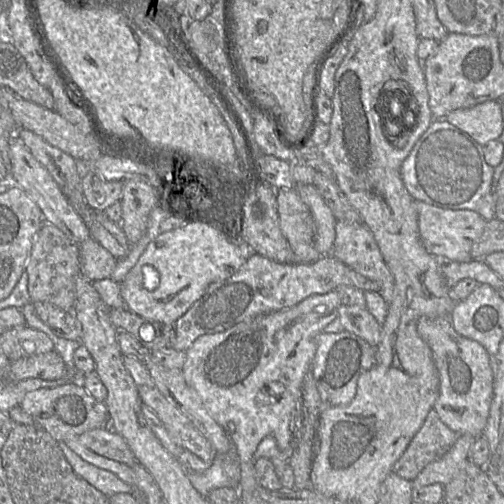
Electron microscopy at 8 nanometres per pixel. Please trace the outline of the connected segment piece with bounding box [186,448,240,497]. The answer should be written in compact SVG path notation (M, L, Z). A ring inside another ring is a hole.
M232 448L227 454L217 454L211 466L203 472L186 471L192 486L203 496L214 489L238 488L240 482L239 458Z

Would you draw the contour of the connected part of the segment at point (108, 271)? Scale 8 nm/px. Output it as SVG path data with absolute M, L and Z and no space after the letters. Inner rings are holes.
M89 237L79 244L80 274L94 282L111 277L117 260L98 242Z

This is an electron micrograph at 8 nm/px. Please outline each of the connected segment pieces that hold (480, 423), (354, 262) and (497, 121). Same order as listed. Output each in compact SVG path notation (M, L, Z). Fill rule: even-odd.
M451 315L436 318L422 316L417 323L417 332L430 347L439 375L439 396L433 410L442 422L458 434L482 435L493 397L490 355L478 342L454 330Z
M337 220L332 253L335 258L380 285L379 294L390 305L394 278L387 267L372 232L363 224Z
M488 100L470 108L457 109L446 120L485 146L503 132L503 113L498 100Z

